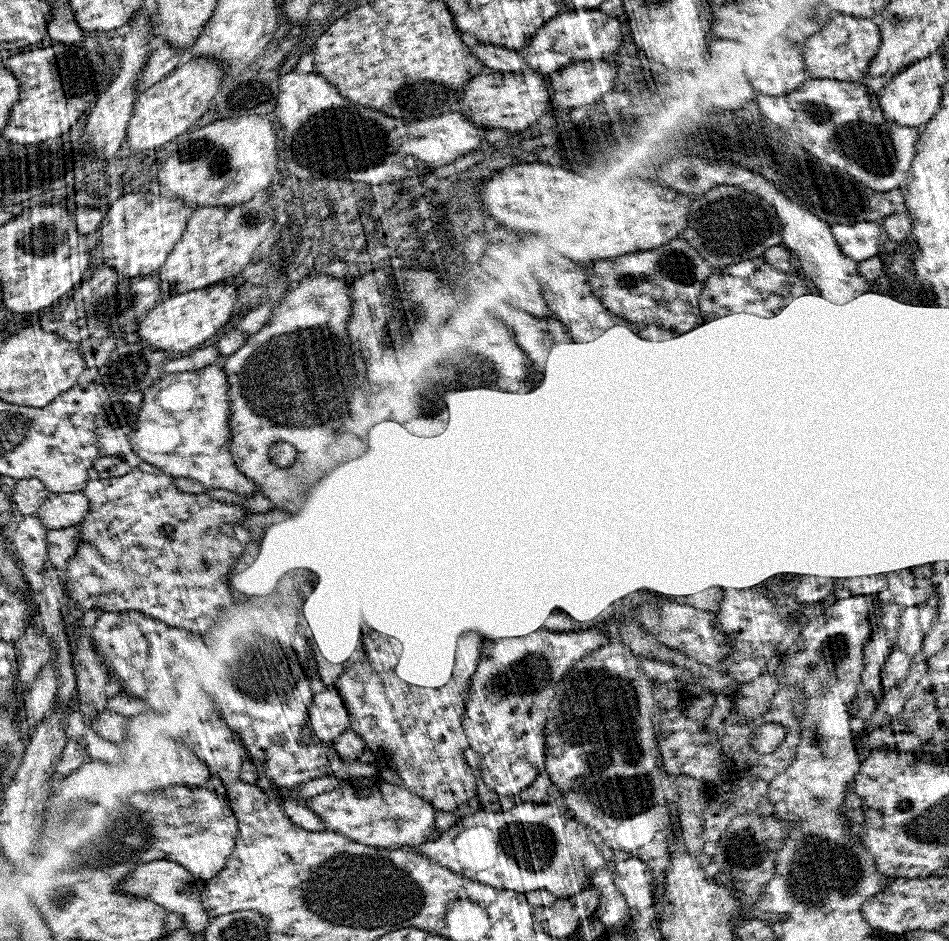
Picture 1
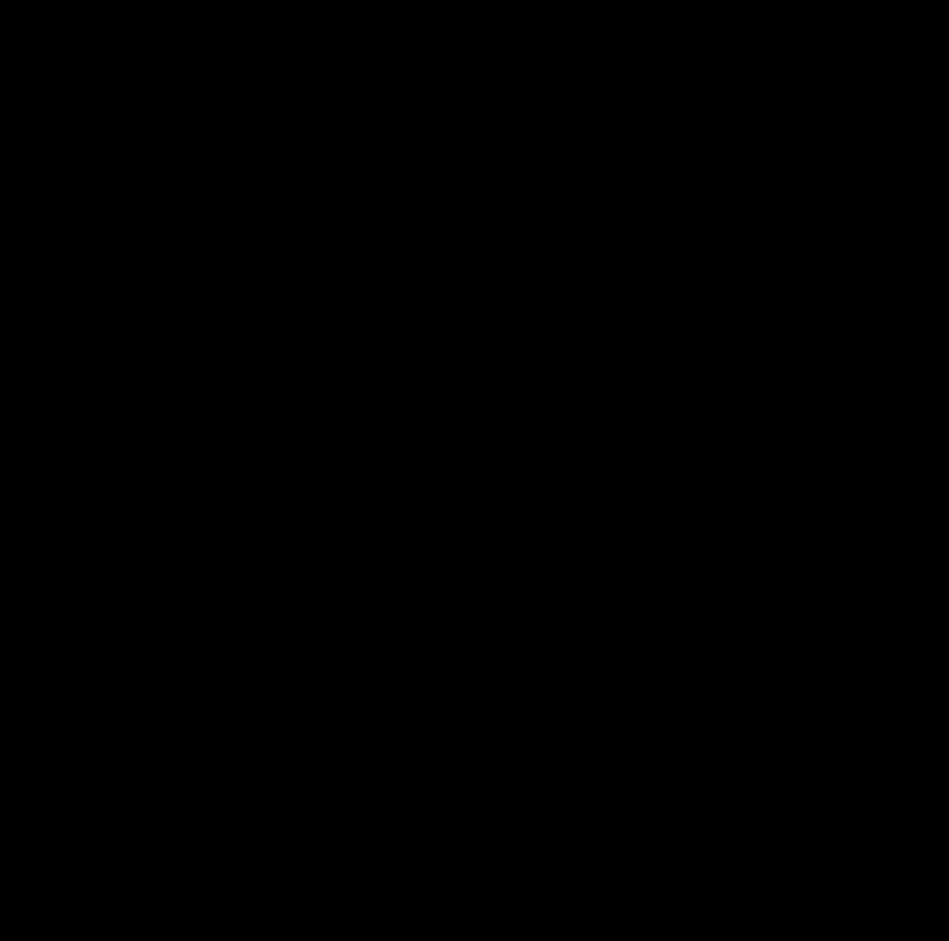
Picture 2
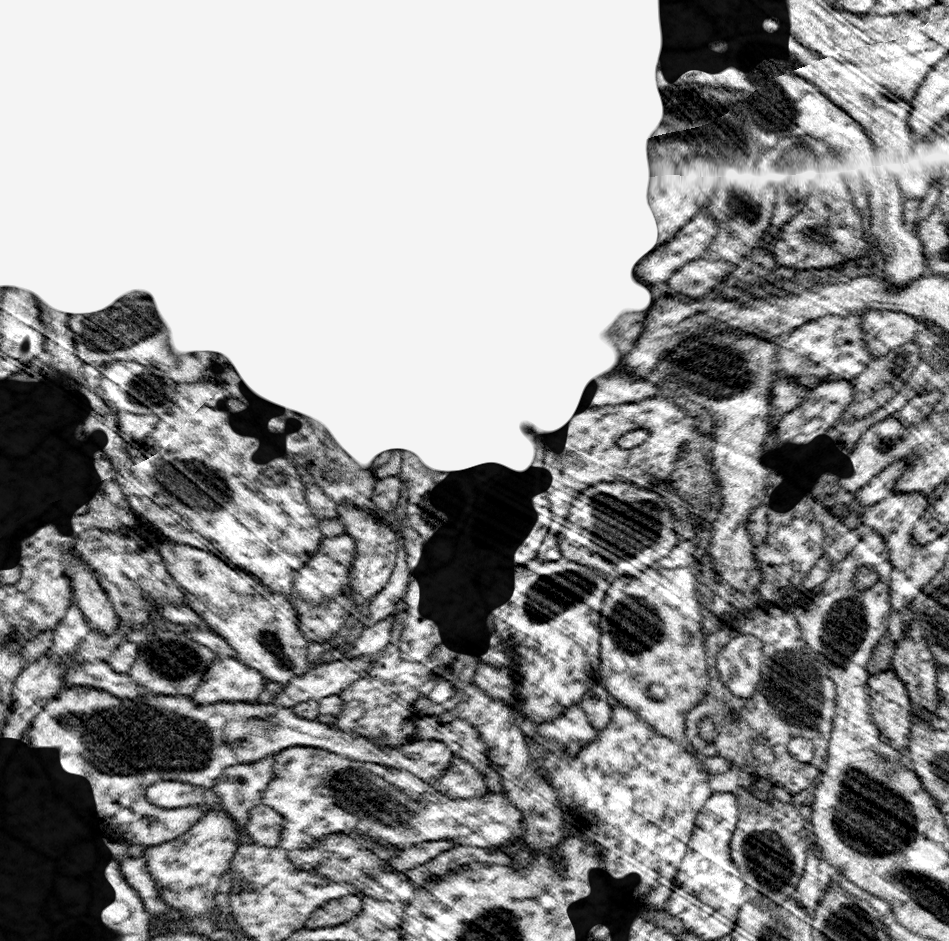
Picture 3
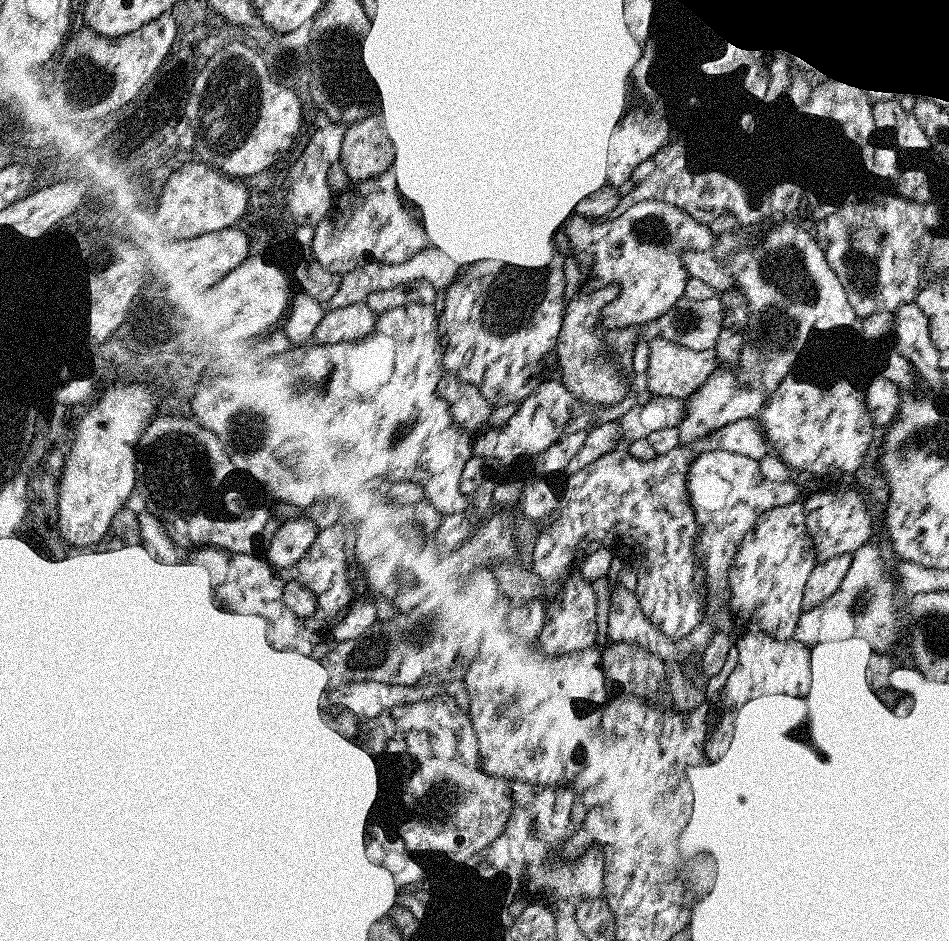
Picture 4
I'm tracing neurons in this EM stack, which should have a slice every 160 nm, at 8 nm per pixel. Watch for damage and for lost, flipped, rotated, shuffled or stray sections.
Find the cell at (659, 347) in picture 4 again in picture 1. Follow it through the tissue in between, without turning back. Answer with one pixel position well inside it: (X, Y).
(171, 762)

